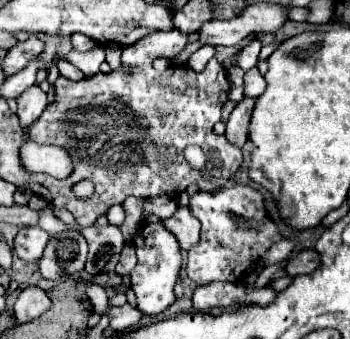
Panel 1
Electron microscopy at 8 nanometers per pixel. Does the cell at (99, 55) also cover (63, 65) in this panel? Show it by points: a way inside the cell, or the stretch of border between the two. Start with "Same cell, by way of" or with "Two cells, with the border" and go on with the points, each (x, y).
Two cells, with the border (64, 57), (66, 60), (68, 60), (68, 62), (71, 62), (74, 66), (77, 66), (83, 72), (84, 77)

